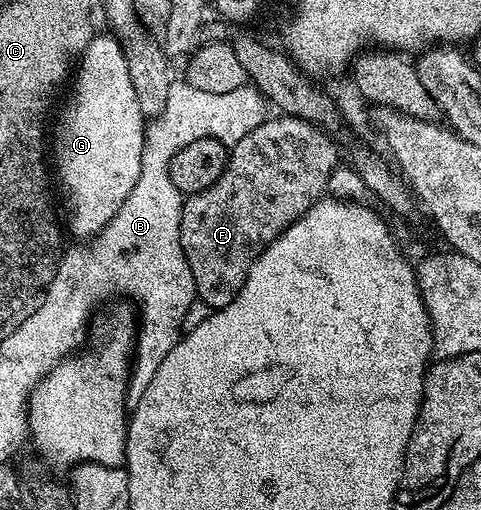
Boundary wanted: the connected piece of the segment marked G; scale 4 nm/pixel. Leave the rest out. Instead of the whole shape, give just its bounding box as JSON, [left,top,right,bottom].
[55,34,146,239]

